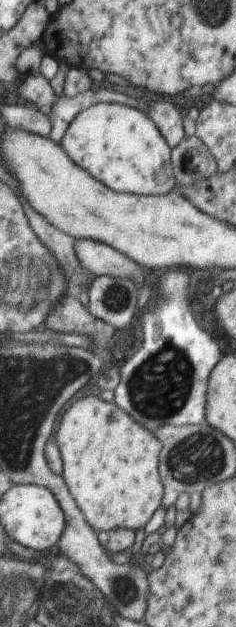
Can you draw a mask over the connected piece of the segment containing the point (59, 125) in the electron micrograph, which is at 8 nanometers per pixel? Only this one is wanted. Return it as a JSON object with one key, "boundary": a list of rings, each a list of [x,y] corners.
{"boundary":[[[91,89],[74,97],[61,95],[59,99],[55,101],[55,105],[52,106],[49,116],[52,123],[50,139],[62,144],[63,137],[67,135],[73,121],[75,121],[75,117],[77,117],[79,113],[85,112],[85,109],[102,103],[121,103],[140,109],[147,114],[149,113],[149,109],[151,109],[151,103],[149,103],[149,101],[135,99],[135,97],[130,97],[129,95],[125,95],[125,93],[107,89],[96,91]]]}

